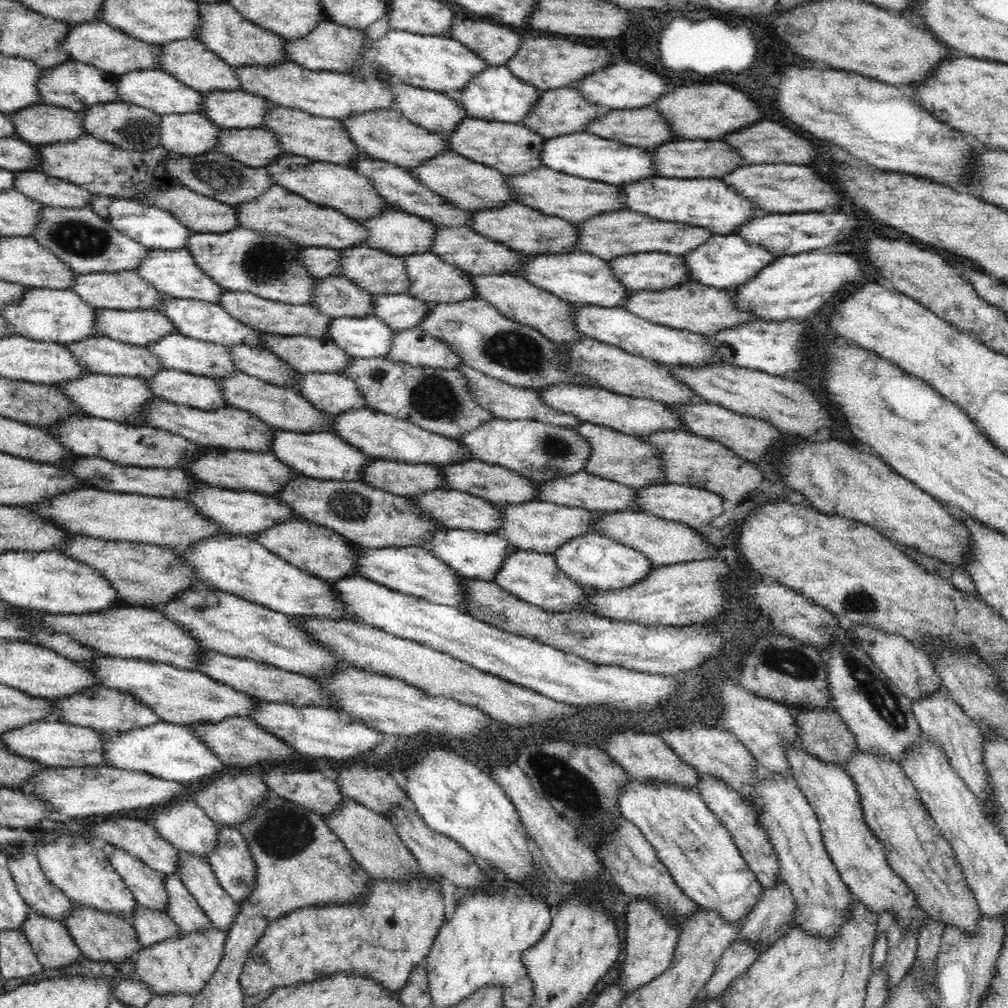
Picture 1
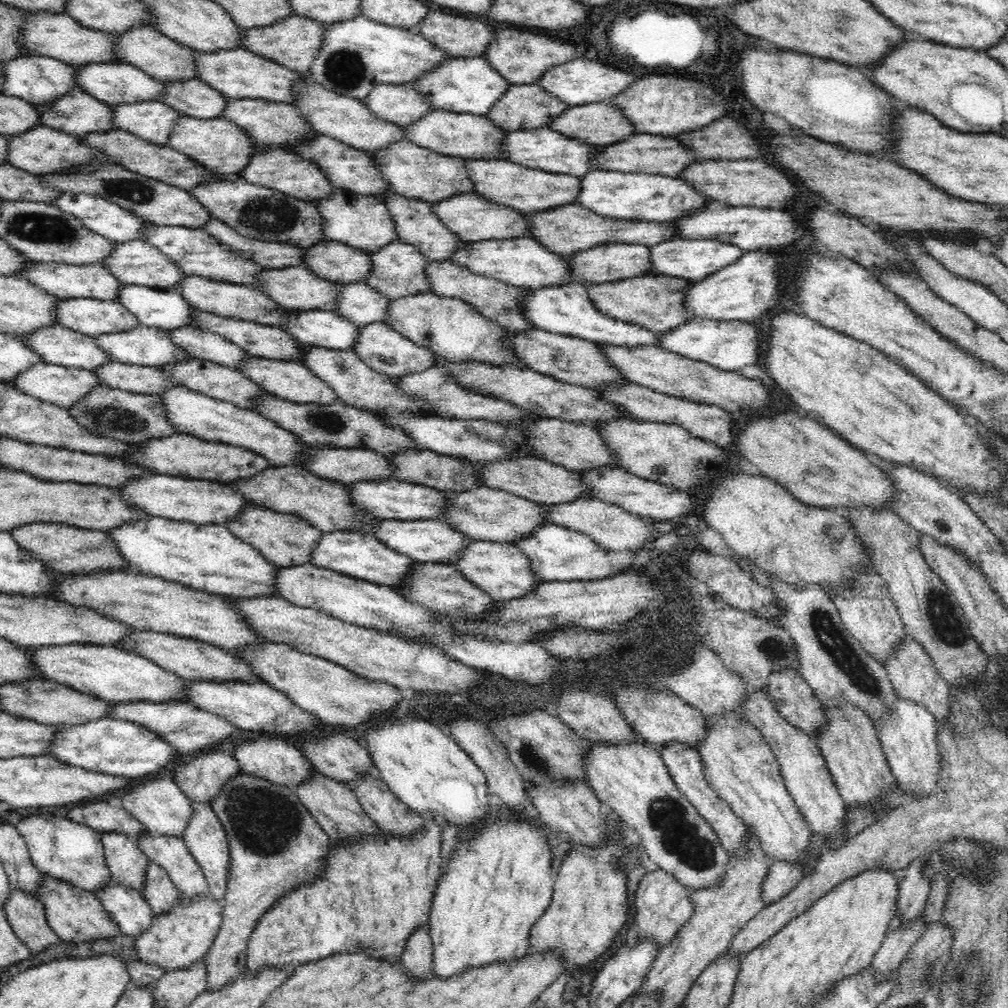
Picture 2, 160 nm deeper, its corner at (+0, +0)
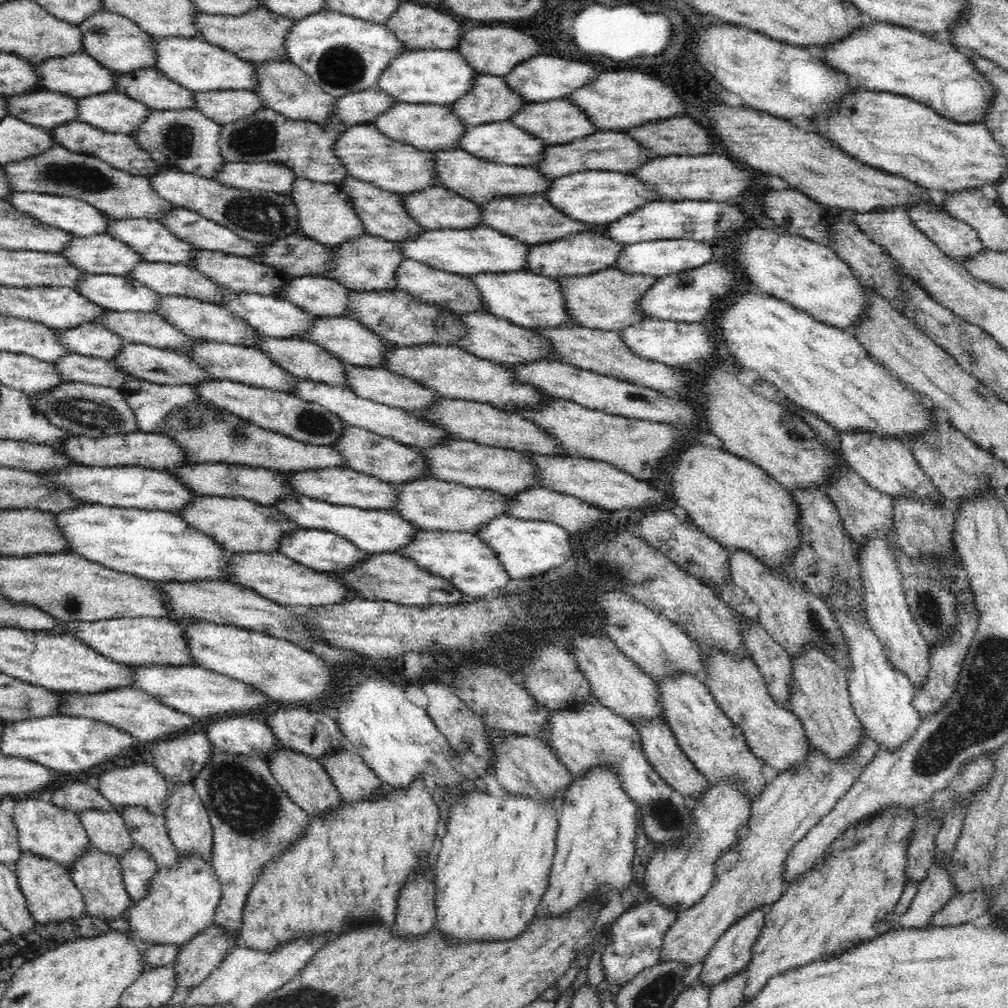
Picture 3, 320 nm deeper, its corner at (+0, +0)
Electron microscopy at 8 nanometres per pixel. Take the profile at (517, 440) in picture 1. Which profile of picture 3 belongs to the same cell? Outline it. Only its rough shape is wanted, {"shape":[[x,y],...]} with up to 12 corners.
{"shape":[[300,379],[290,393],[345,424],[410,448],[454,440],[404,409],[340,384]]}

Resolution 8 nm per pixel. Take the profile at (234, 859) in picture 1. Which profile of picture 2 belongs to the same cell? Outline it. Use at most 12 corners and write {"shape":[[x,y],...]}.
{"shape":[[193,801],[186,847],[224,909],[230,846],[210,804]]}

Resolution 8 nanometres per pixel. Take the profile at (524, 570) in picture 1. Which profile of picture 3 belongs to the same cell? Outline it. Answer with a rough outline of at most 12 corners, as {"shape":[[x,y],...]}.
{"shape":[[418,531],[397,553],[468,599],[510,584],[474,533]]}

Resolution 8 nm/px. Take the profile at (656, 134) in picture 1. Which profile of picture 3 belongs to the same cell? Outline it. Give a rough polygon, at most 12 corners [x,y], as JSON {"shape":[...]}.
{"shape":[[565,98],[524,103],[509,121],[550,145],[599,130]]}

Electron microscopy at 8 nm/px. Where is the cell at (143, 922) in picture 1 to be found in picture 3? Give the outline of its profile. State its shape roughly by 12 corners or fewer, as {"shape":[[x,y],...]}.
{"shape":[[87,848],[69,872],[86,912],[114,920],[131,906],[119,860]]}

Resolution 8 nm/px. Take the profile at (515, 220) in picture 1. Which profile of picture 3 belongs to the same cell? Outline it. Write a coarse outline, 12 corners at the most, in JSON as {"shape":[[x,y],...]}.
{"shape":[[446,187],[401,195],[424,229],[481,226],[481,208]]}

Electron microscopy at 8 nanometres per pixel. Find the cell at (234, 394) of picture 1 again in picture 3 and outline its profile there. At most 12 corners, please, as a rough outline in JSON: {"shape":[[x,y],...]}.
{"shape":[[128,343],[112,360],[122,373],[155,384],[214,380],[189,356]]}

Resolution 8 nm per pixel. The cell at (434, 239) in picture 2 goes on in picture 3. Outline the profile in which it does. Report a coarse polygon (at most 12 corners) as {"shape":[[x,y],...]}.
{"shape":[[351,177],[349,196],[368,234],[396,242],[424,230],[400,194]]}

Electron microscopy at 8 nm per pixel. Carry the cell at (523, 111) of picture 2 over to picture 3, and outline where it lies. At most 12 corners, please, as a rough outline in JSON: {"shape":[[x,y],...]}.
{"shape":[[478,73],[449,109],[468,127],[504,122],[524,100],[499,76]]}

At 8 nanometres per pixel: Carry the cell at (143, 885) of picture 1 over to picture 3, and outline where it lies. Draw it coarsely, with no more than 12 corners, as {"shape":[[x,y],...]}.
{"shape":[[116,807],[78,815],[92,847],[117,859],[132,848]]}

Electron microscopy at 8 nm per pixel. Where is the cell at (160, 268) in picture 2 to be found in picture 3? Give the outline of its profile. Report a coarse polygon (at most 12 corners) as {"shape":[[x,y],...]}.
{"shape":[[106,233],[74,235],[59,255],[86,273],[126,277],[144,261]]}

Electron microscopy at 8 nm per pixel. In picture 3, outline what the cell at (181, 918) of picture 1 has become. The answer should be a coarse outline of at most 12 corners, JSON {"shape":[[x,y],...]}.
{"shape":[[136,843],[118,860],[130,900],[150,892],[159,870]]}

